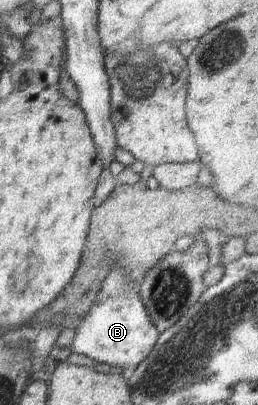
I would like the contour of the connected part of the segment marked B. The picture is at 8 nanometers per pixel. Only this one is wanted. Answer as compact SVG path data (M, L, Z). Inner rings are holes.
M117 265L104 279L97 302L78 324L71 350L89 356L100 364L134 370L156 346L158 329L148 318L144 303L140 300L138 287L128 288L127 274Z

